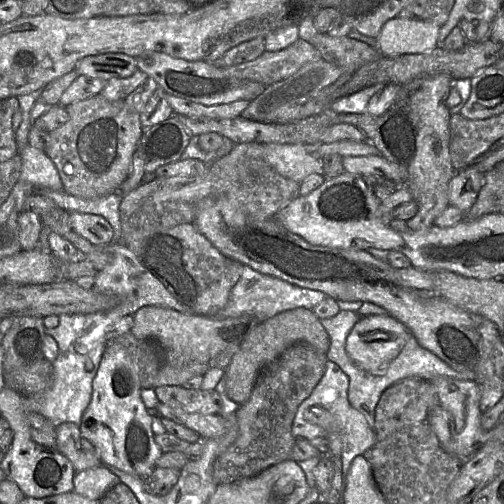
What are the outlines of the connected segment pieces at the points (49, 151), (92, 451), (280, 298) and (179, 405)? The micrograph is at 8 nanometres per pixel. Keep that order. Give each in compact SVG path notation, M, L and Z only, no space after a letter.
M100 94L74 102L65 108L69 120L48 132L44 147L44 152L58 170L64 191L82 199L96 199L118 192L130 172L133 155L143 134L141 113L129 110L125 100L108 101Z
M75 423L56 426L56 449L71 462L76 472L102 465L97 450L81 435L80 426Z
M243 266L241 276L233 287L227 305L219 312L218 317L235 318L243 315L256 316L265 321L284 311L307 308L313 309L327 295L324 292L302 288L274 276L262 274L249 266Z
M165 385L154 389L159 402L187 413L220 414L222 400L214 390L187 389Z

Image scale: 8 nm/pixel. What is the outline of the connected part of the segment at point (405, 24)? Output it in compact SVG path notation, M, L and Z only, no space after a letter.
M396 17L382 27L376 38L377 50L382 57L398 57L427 53L437 46L440 27L426 19Z

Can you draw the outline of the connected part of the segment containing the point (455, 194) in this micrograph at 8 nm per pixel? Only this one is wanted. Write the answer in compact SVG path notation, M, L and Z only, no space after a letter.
M474 167L457 171L448 186L449 204L467 213L475 203L484 182L485 174Z

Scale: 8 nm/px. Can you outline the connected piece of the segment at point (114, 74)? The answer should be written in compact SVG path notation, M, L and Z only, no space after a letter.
M105 53L82 58L73 70L79 75L108 81L112 78L128 78L138 67L134 57L123 53Z

